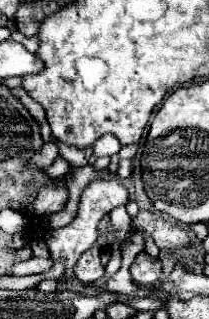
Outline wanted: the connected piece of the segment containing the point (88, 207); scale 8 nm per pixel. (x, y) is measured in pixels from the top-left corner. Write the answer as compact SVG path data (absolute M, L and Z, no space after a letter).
M109 178L109 180L93 180L87 184L87 188L83 190L81 194L81 200L79 200L79 212L75 216L75 220L69 224L69 226L63 226L63 228L55 228L49 232L47 236L47 248L49 248L49 254L51 254L51 262L63 262L65 264L65 276L57 280L57 292L63 292L63 290L69 290L69 292L77 292L77 294L83 294L83 296L97 296L101 294L101 290L93 288L93 286L85 286L83 282L79 282L75 278L75 264L79 260L79 256L89 250L93 246L93 242L97 240L97 226L101 222L101 218L105 214L109 214L115 206L119 204L127 204L129 202L129 192L125 188L125 184L119 180L119 178Z

